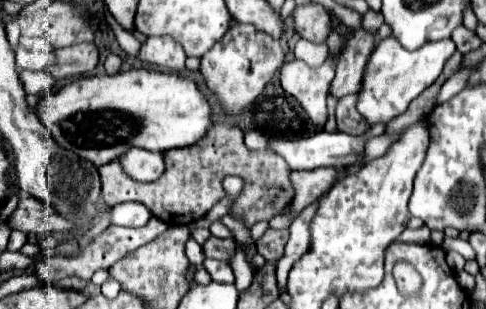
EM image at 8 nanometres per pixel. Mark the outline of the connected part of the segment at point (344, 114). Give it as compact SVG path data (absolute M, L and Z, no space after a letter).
M349 94L349 96L339 98L337 108L335 108L335 120L337 120L339 132L359 136L367 130L367 124L363 120L363 116L357 112L355 102L357 102L357 94Z

